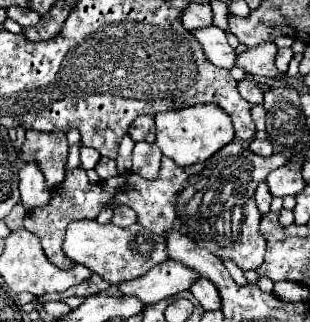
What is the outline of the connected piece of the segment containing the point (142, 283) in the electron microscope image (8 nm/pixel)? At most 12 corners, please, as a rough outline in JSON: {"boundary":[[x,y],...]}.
{"boundary":[[169,258],[119,284],[145,306],[189,290],[199,272]]}

